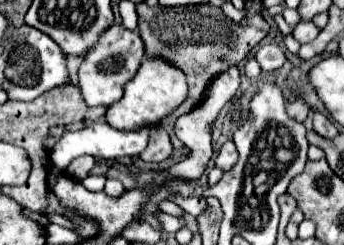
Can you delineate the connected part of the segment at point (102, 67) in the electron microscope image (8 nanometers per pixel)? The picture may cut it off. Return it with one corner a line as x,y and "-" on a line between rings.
113,25
111,31
107,31
107,35
103,35
103,39
99,39
99,47
95,47
95,51
91,51
91,55
87,55
87,59
83,59
81,69
79,69
79,83
81,83
81,93
85,97
85,101
95,107
95,105
105,105
109,107
111,103
119,101
123,97
123,87
127,81
131,81
137,73
137,69
141,67
145,49
143,49
143,41
139,37
137,31
129,31
123,25

